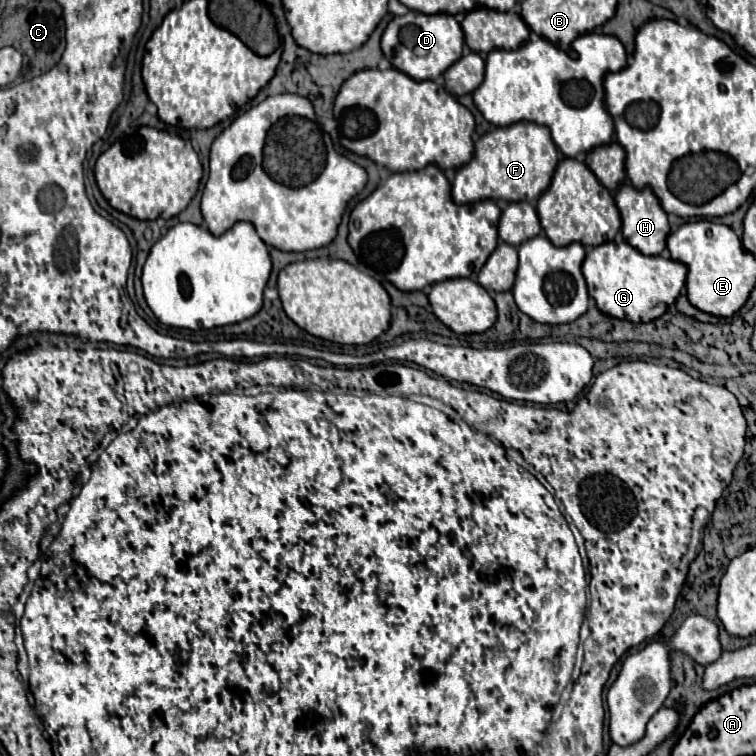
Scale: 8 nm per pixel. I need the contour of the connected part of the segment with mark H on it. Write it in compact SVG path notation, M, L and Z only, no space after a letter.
M624 184L618 190L614 200L616 200L616 206L618 206L620 216L622 216L622 234L628 240L628 244L634 246L636 250L640 250L642 254L648 254L648 256L660 254L666 248L666 236L670 232L670 226L668 226L668 216L662 210L654 192L650 188L636 190L634 186Z

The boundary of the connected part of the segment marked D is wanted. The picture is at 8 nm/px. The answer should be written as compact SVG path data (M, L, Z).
M408 12L390 20L382 34L382 52L394 68L416 78L416 80L436 80L446 72L446 68L462 56L464 34L460 24L450 14L420 14Z

